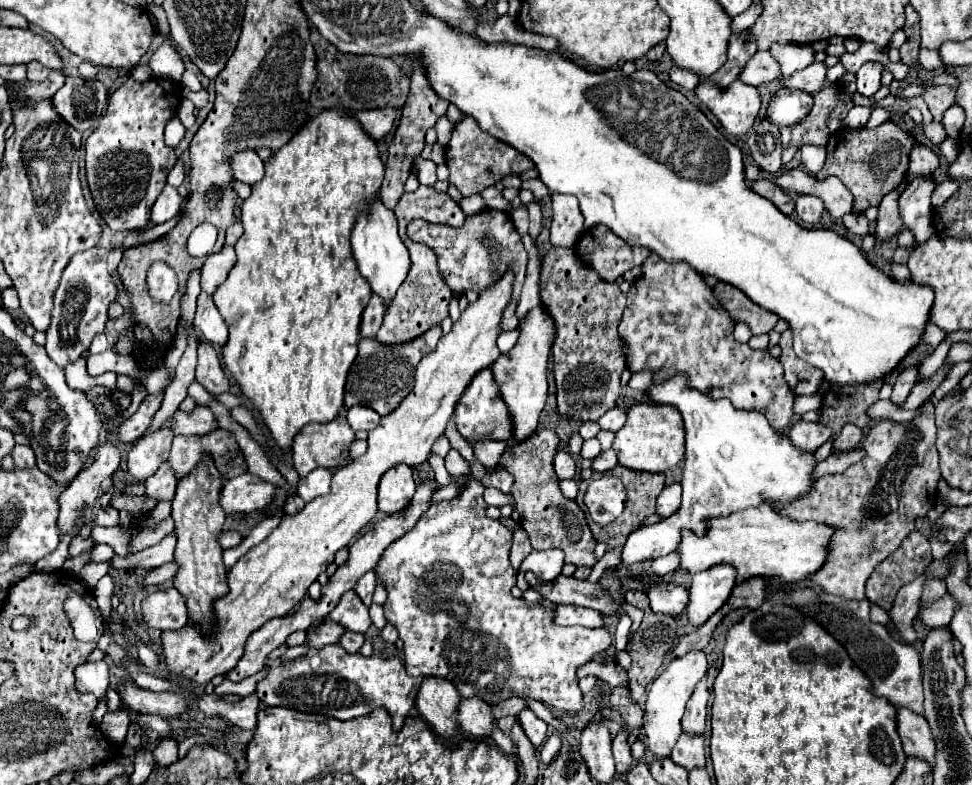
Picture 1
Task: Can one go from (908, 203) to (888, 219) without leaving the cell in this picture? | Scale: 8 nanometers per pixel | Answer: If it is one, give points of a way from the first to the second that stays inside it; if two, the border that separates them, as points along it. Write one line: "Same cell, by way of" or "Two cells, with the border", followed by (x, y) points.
Two cells, with the border (904, 228), (900, 212), (898, 211), (898, 197), (901, 197), (901, 194), (907, 189), (911, 177)

